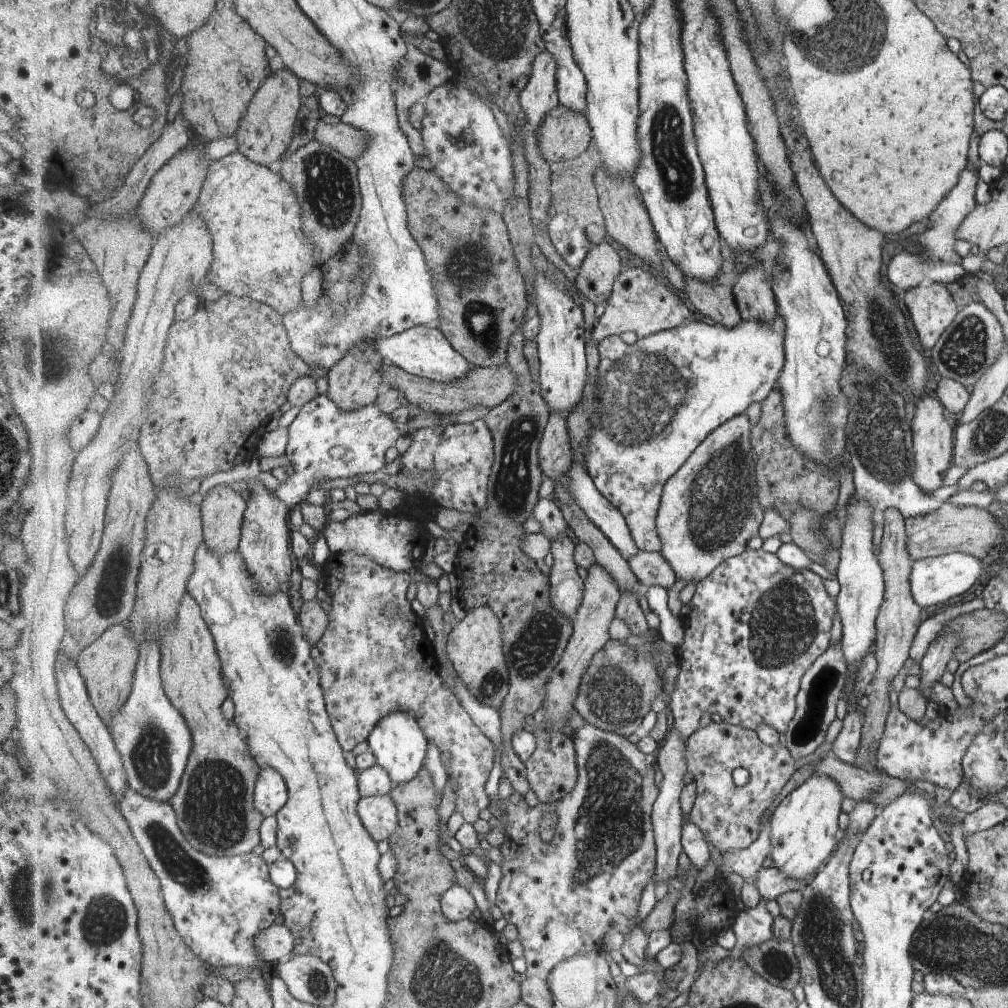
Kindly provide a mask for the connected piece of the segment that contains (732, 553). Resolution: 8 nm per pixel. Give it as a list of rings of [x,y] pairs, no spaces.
[[[746,413],[733,417],[728,420],[724,425],[715,429],[704,441],[699,445],[696,452],[692,454],[687,462],[681,467],[681,470],[670,478],[670,481],[664,488],[664,494],[661,501],[660,512],[657,519],[657,528],[661,535],[661,540],[664,542],[662,549],[663,556],[671,563],[676,575],[679,579],[685,580],[687,583],[692,582],[699,584],[704,581],[718,566],[723,562],[743,554],[747,550],[747,542],[751,538],[761,534],[761,526],[765,526],[765,507],[761,502],[761,494],[758,490],[758,472],[757,461],[752,455],[752,425],[749,416]]]

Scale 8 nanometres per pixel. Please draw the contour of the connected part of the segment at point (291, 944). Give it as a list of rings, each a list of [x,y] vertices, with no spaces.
[[[275,923],[261,930],[254,941],[263,962],[274,965],[290,958],[296,945],[292,930],[285,924]]]

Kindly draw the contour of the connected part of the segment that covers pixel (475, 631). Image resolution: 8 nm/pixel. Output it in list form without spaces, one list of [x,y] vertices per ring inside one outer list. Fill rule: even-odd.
[[[478,606],[467,611],[466,616],[454,627],[447,640],[448,657],[455,665],[466,687],[483,703],[502,713],[504,700],[510,694],[510,670],[504,651],[503,625],[500,618],[488,606]]]

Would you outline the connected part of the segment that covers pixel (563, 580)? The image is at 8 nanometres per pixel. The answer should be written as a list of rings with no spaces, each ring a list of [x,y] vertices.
[[[566,533],[559,535],[559,538],[552,540],[552,556],[554,559],[550,571],[552,603],[564,615],[567,615],[571,620],[577,612],[577,608],[583,602],[583,594],[585,594],[585,575],[579,570],[574,554],[576,553],[576,544],[567,536]]]

